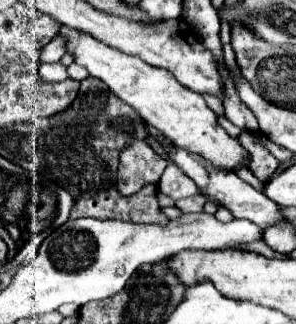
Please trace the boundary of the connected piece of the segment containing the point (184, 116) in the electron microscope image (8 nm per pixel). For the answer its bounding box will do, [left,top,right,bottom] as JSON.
[57,26,247,170]

